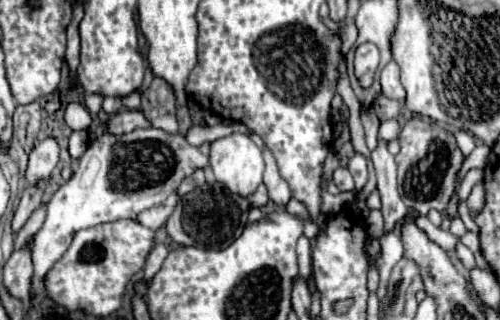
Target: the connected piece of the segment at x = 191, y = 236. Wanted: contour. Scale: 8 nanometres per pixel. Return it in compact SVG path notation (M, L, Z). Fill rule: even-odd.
M205 183L201 187L197 187L195 191L187 193L179 205L175 207L173 215L167 219L165 229L169 233L169 237L179 243L179 245L195 245L195 247L225 247L229 243L233 243L233 239L237 239L237 235L241 235L245 223L247 223L247 211L251 207L263 207L267 205L269 197L267 197L267 187L261 185L253 195L239 199L239 195L231 195L231 191L221 185L221 183ZM213 229L227 229L227 231L213 231Z

